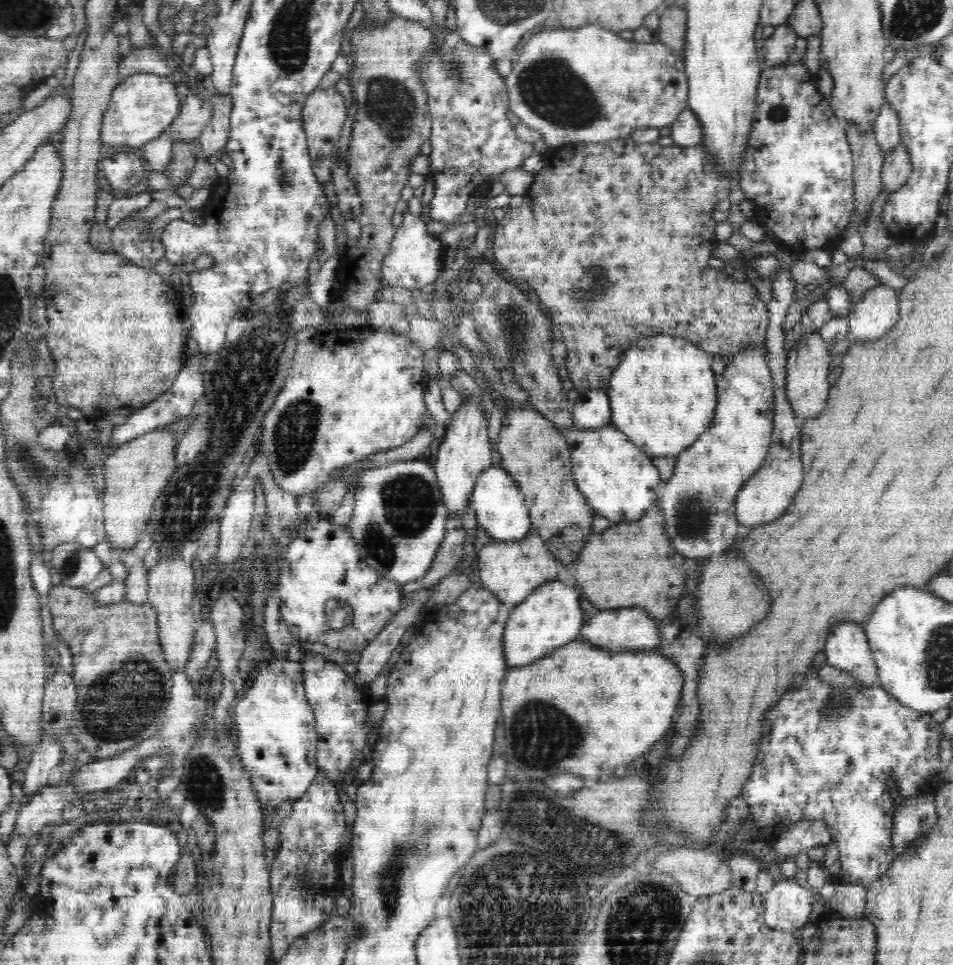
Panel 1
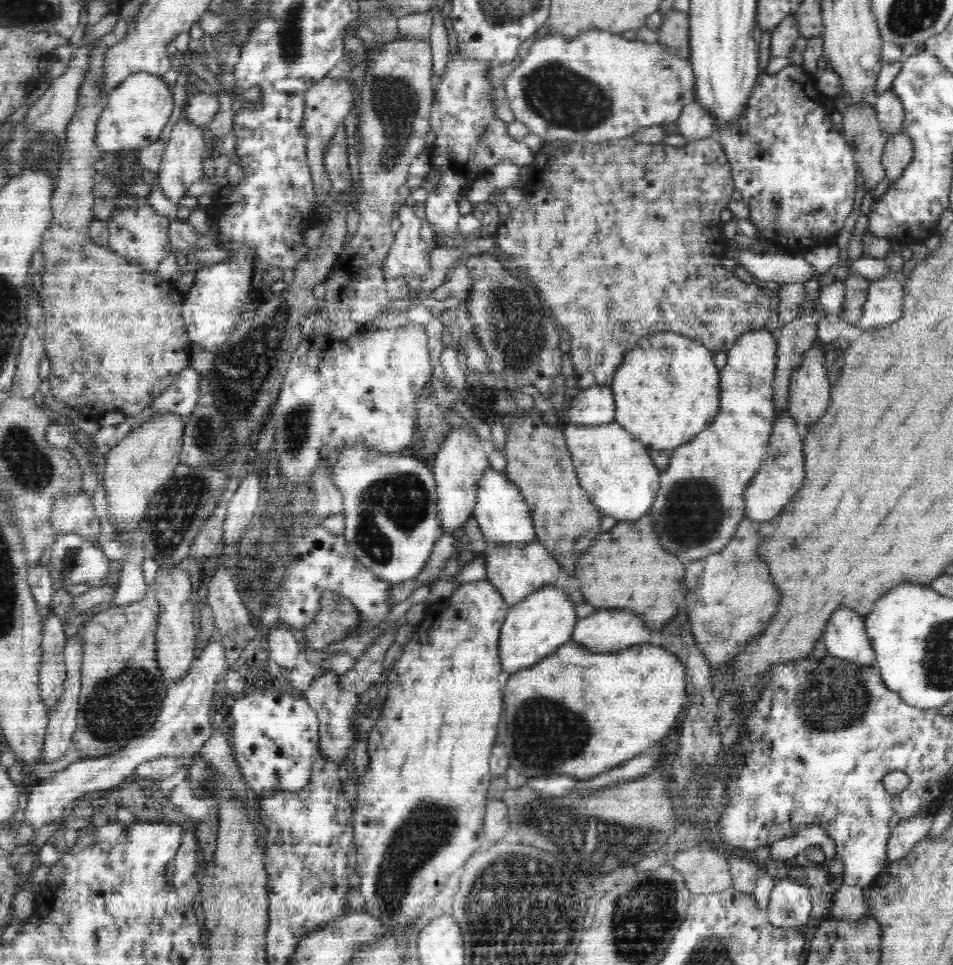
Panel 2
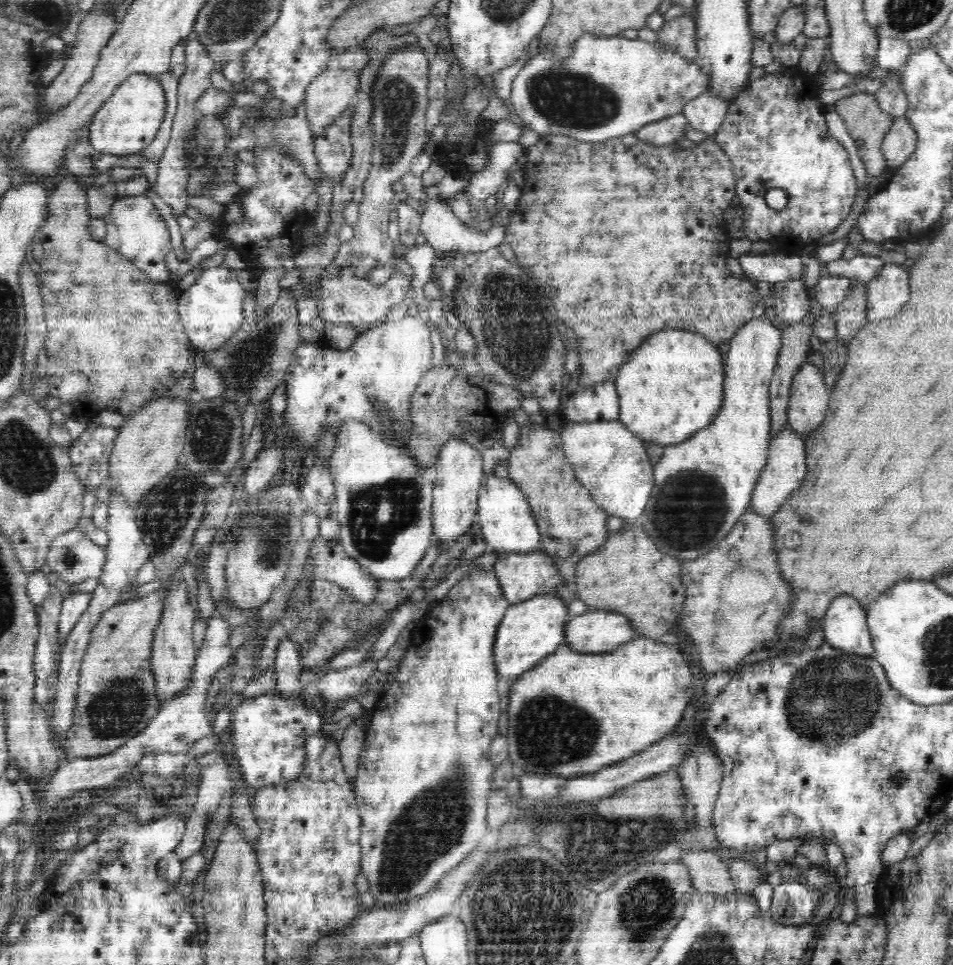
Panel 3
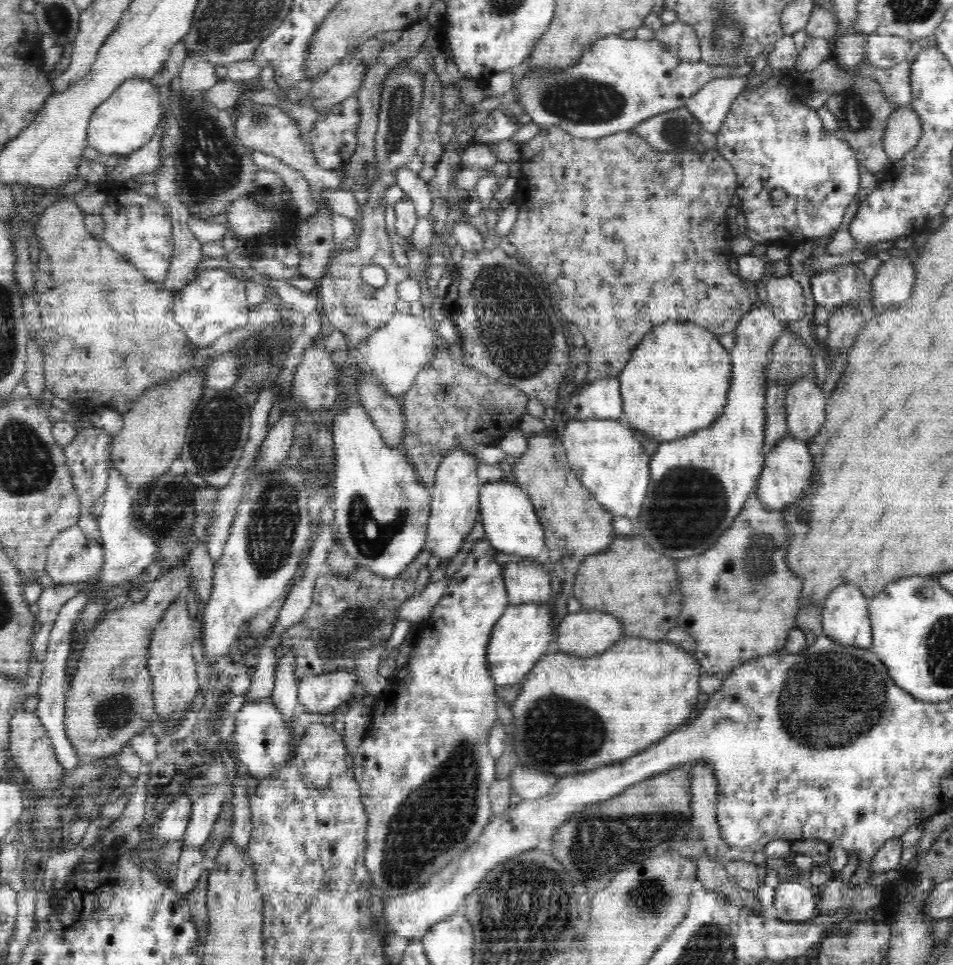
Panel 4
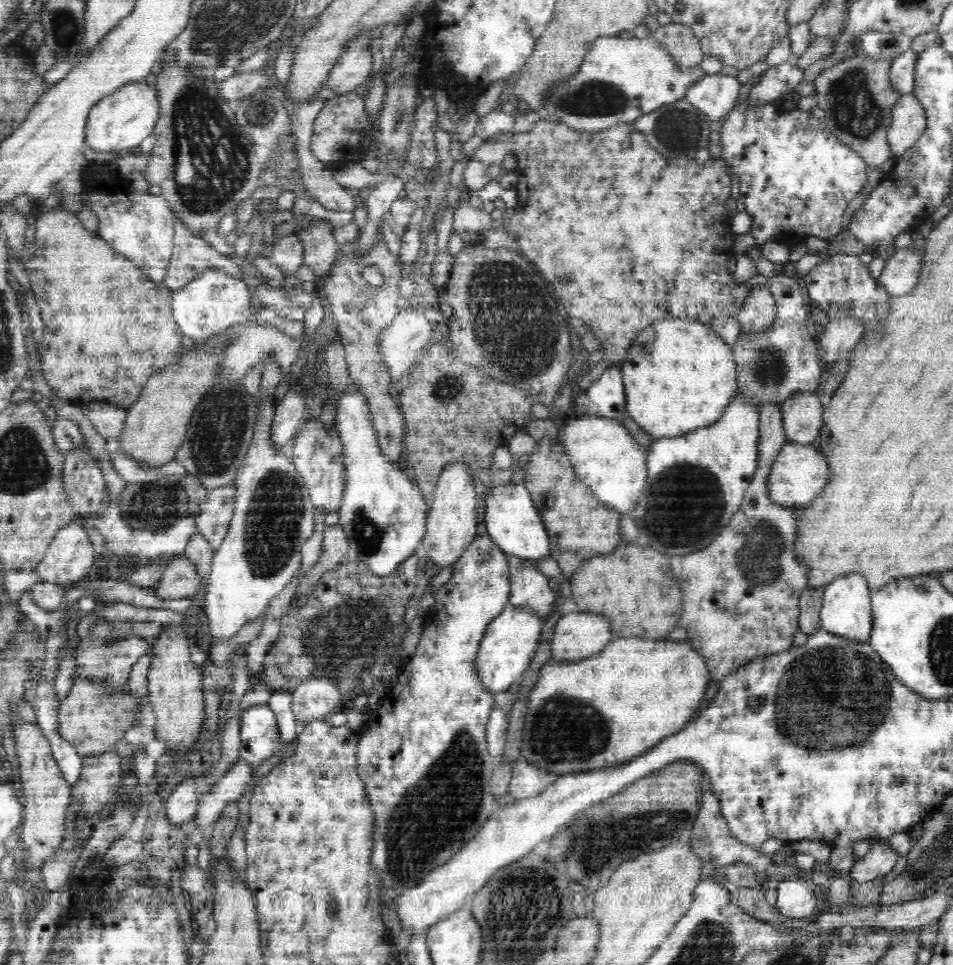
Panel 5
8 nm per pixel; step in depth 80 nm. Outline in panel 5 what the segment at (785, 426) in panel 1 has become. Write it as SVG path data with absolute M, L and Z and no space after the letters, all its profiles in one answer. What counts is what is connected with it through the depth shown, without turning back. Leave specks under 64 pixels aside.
M786 442L776 461L773 462L768 476L770 497L787 507L808 504L808 500L818 498L826 482L829 482L830 472L828 470L830 470L830 464L824 453L815 450L812 445L800 446Z

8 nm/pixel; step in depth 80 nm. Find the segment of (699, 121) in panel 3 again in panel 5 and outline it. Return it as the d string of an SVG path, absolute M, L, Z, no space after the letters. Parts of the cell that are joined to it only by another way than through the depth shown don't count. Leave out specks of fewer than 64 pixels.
M725 72L706 74L688 86L686 99L692 106L704 113L705 118L718 122L734 108L740 96L740 83L737 77Z

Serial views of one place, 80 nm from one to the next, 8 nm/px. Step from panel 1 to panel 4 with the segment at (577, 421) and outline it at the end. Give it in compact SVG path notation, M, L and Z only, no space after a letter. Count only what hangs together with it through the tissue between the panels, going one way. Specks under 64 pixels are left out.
M607 375L587 384L572 395L564 416L568 420L612 419L622 416L621 386L616 375Z

